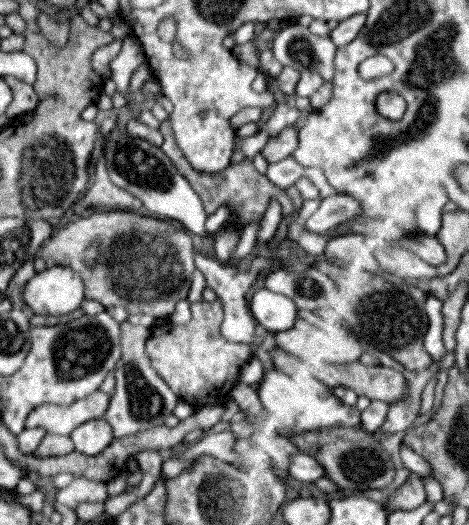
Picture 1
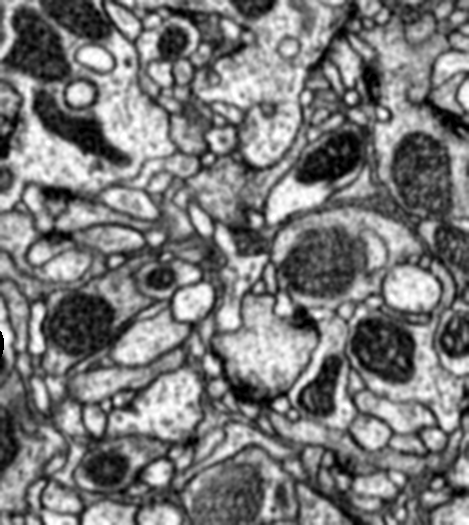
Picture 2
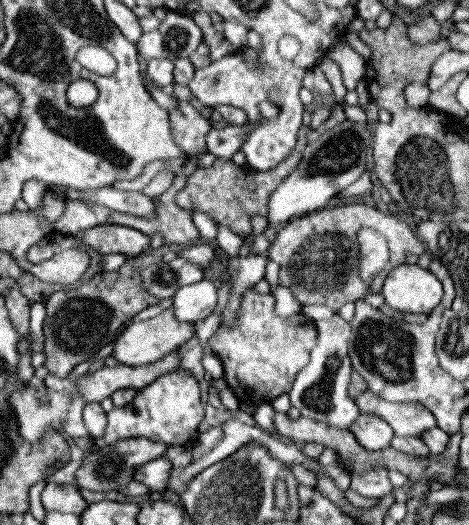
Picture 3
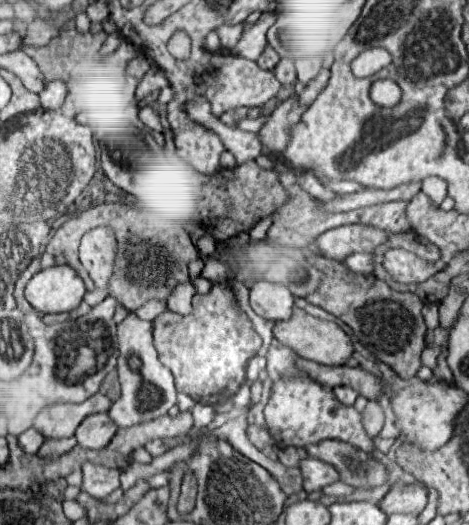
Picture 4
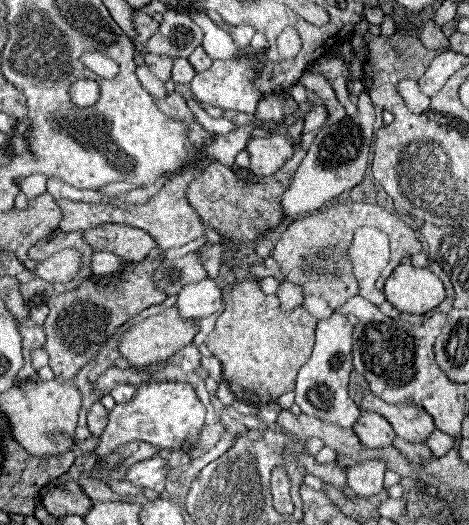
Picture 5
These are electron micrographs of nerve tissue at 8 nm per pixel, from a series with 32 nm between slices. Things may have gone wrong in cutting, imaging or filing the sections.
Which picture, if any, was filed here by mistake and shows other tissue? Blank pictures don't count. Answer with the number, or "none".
none

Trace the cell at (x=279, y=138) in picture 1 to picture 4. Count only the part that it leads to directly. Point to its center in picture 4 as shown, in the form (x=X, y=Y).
(x=274, y=135)

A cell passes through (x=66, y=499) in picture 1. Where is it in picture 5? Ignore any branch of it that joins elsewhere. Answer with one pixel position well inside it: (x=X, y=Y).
(x=364, y=479)

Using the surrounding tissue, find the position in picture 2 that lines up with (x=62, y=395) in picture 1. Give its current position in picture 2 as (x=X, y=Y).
(x=400, y=392)

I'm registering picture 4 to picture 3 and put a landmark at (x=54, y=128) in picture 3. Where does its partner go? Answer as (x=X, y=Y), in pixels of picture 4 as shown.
(x=414, y=128)

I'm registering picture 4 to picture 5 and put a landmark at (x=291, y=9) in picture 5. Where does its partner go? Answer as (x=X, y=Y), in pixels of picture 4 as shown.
(x=177, y=9)

